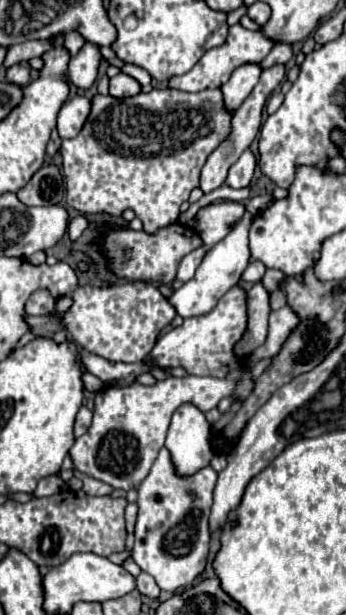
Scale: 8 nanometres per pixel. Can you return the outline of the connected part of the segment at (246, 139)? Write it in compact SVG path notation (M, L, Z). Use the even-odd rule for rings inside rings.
M279 64L279 66L271 66L271 68L267 68L267 70L261 72L261 78L259 78L257 86L253 88L251 96L249 96L249 98L237 108L237 112L233 114L229 136L209 154L209 158L207 158L207 162L205 162L203 170L201 170L201 190L203 190L203 192L211 192L211 190L219 188L219 186L225 182L225 174L227 174L229 166L231 166L233 162L237 162L237 158L239 158L239 156L249 148L249 144L255 140L255 136L257 136L257 132L259 132L259 128L261 128L261 112L263 112L263 108L265 108L265 102L267 102L267 98L273 94L273 90L281 84L283 78L285 78L285 66L281 66L281 64Z

